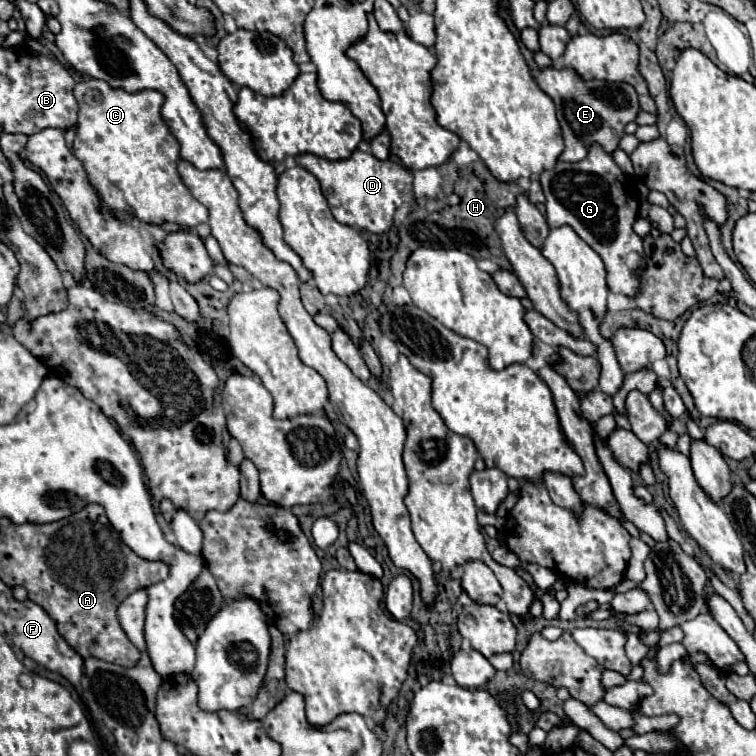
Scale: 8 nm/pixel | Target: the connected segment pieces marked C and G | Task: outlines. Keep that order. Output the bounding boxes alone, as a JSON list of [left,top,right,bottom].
[[73,78,207,226],[539,144,643,298]]

